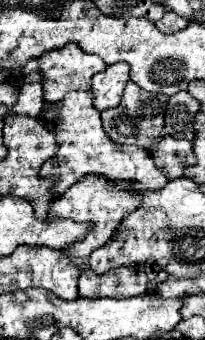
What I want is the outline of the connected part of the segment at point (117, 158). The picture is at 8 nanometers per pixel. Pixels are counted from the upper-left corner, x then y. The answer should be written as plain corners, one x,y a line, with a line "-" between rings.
70,91
62,101
48,103
48,109
40,113
40,121
54,135
58,151
40,169
40,175
54,181
54,195
60,197
64,189
72,187
86,173
94,173
106,179
136,181
136,189
154,191
166,185
166,175
154,165
146,149
136,145
118,145
102,129
100,111
94,107
92,91

